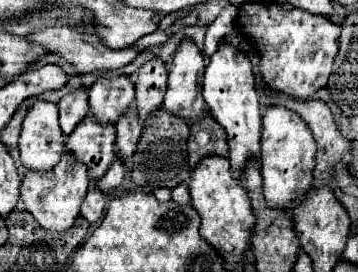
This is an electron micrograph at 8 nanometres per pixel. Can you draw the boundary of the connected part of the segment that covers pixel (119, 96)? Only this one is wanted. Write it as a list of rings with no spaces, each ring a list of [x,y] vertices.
[[[121,74],[115,78],[99,78],[89,88],[89,106],[97,122],[115,124],[135,100],[135,86],[131,76]]]

